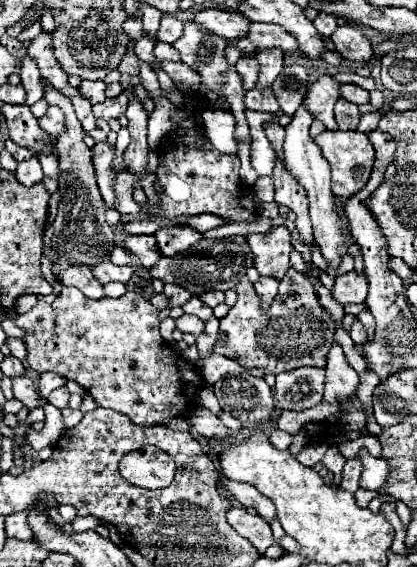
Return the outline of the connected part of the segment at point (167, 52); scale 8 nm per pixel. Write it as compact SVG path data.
M156 43L156 47L154 47L154 57L158 59L158 61L180 61L180 55L178 55L178 51L172 47L172 45L168 45L168 43Z

